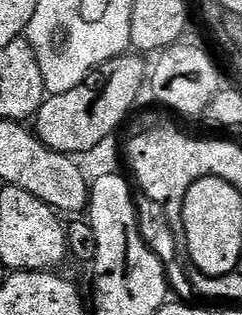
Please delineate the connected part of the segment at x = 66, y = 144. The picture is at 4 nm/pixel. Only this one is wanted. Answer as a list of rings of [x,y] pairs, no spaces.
[[[137,54],[117,56],[102,64],[84,84],[67,90],[67,94],[49,96],[41,103],[35,117],[37,136],[56,152],[76,157],[77,152],[89,152],[97,148],[121,123],[133,108],[141,88],[147,84],[147,64]]]

